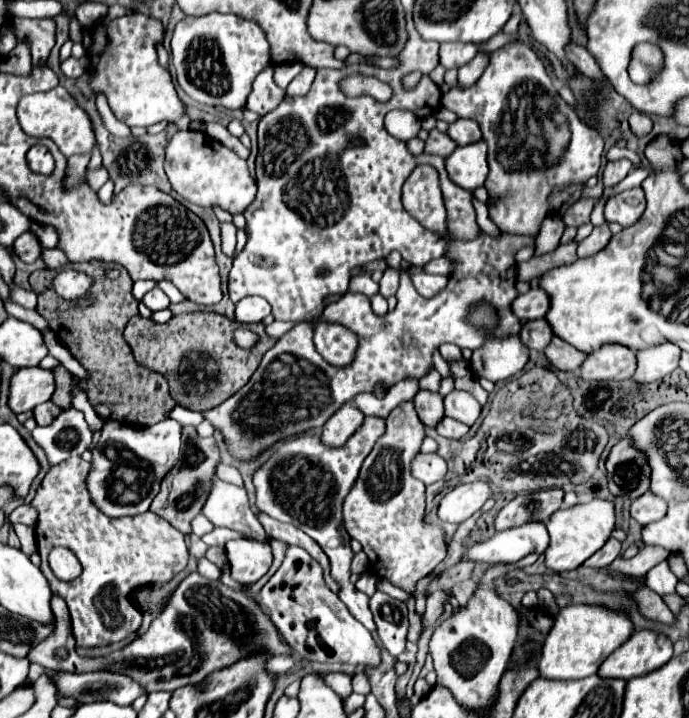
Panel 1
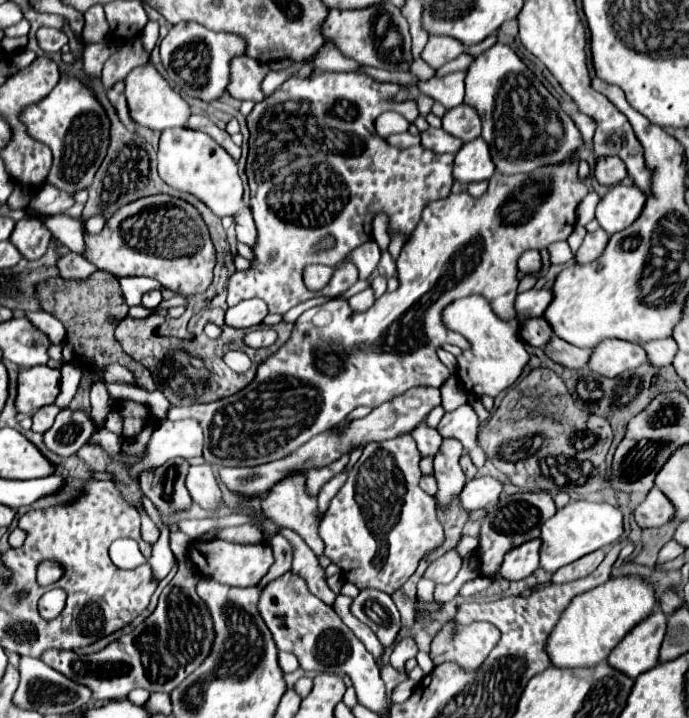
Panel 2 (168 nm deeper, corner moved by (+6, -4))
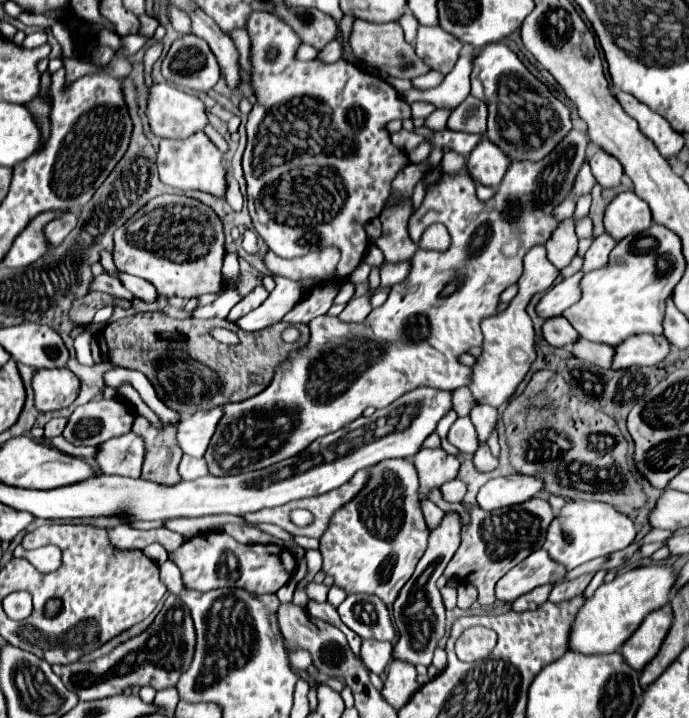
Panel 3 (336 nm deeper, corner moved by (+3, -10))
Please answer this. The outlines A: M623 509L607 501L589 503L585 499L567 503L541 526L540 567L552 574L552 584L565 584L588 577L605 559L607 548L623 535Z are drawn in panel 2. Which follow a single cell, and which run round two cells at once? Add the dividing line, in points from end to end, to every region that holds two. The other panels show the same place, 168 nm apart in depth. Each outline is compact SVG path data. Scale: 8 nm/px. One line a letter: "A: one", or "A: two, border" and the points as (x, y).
A: two, border (606, 549), (601, 547), (588, 552), (571, 563), (565, 564), (552, 574)

